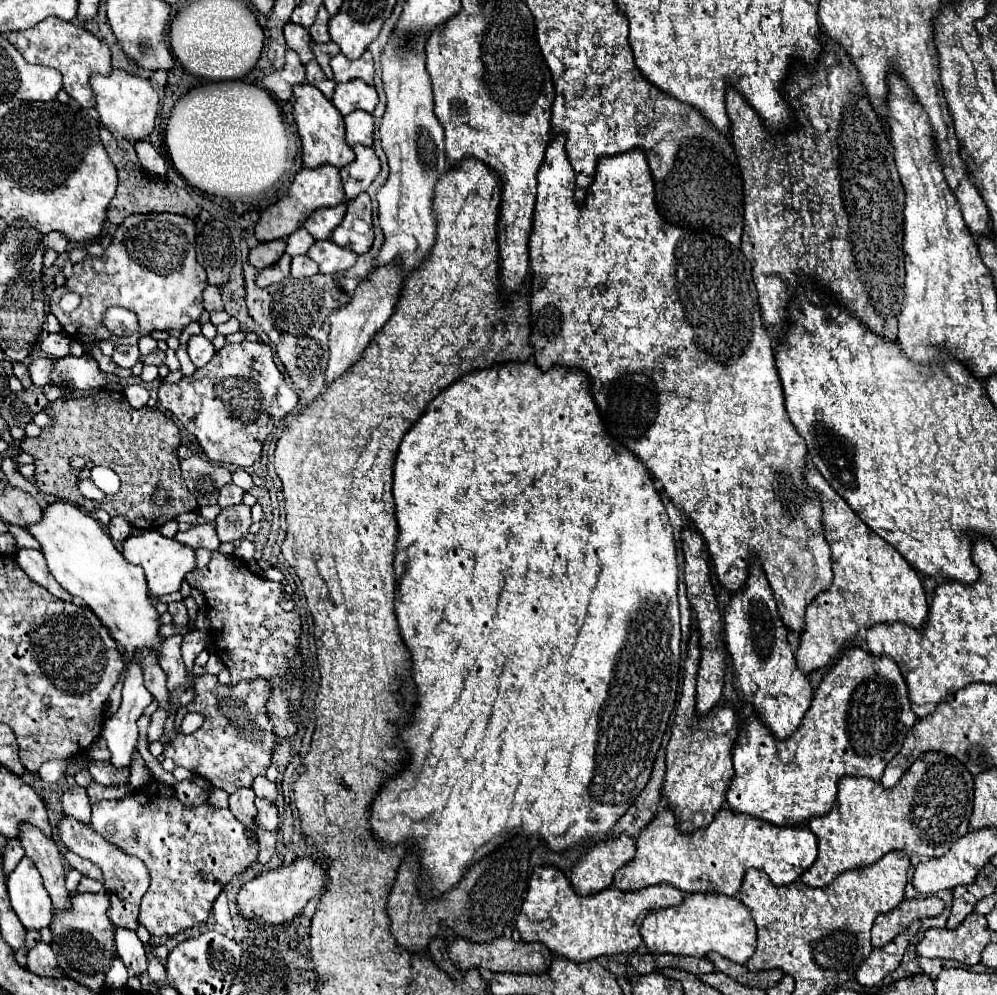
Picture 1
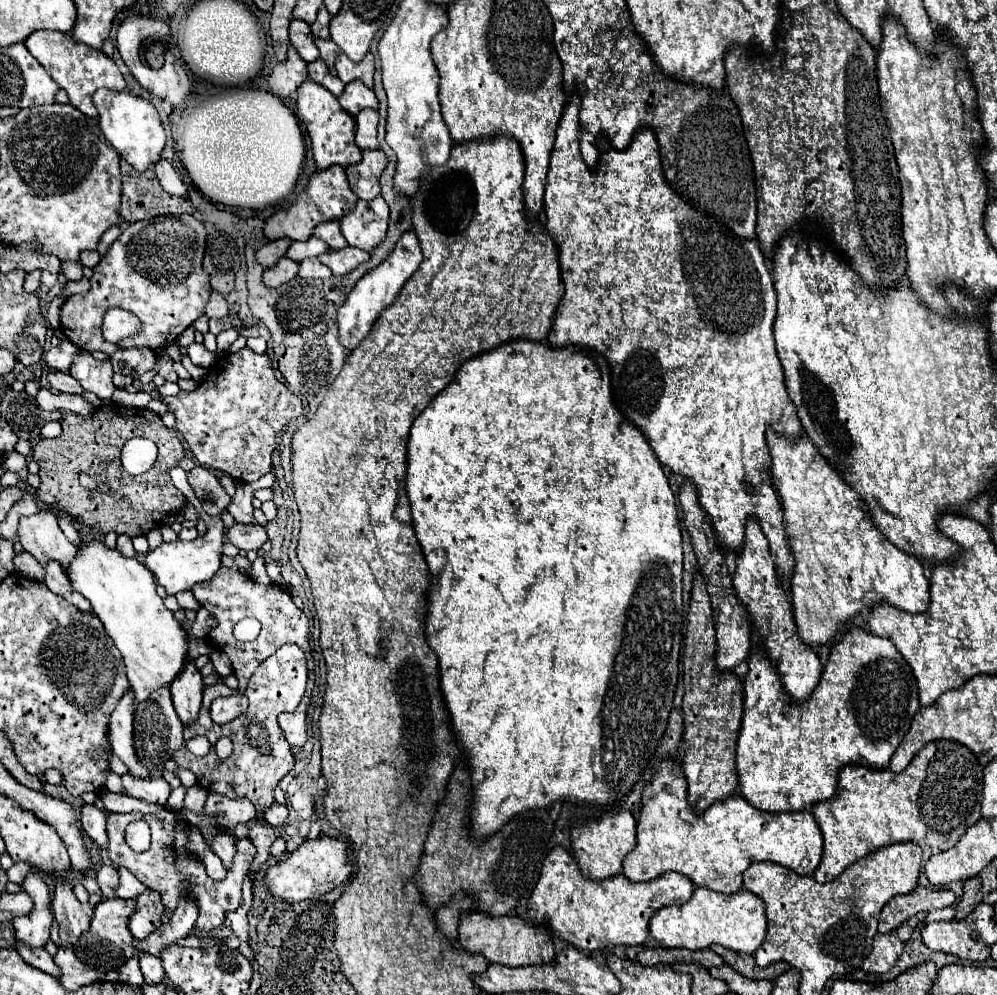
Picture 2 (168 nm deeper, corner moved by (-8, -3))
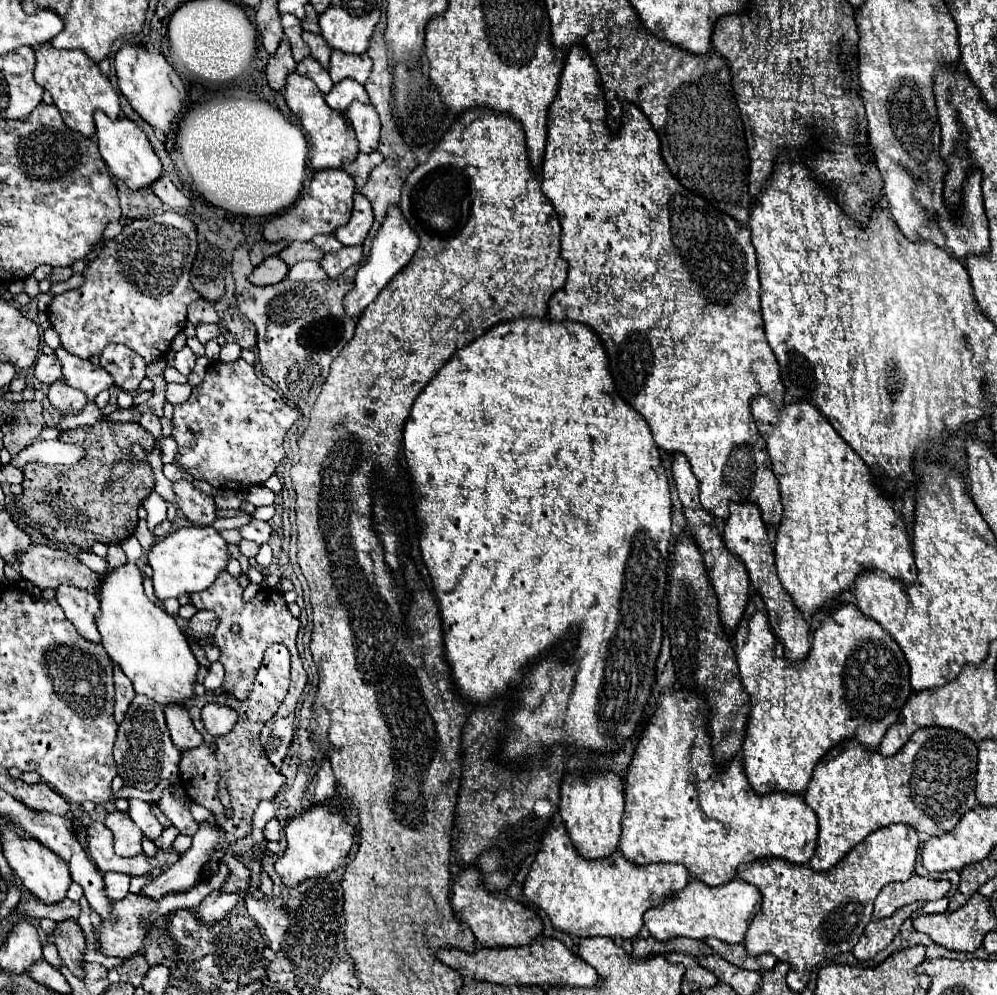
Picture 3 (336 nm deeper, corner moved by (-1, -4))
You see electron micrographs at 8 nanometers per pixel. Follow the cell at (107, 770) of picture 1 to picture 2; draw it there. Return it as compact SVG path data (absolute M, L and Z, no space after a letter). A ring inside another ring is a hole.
M125 773L125 775L121 775L121 781L123 781L123 789L127 795L145 799L151 803L159 803L159 805L165 805L169 799L169 793L171 793L169 783L163 777L141 779L141 777L133 777L131 773Z

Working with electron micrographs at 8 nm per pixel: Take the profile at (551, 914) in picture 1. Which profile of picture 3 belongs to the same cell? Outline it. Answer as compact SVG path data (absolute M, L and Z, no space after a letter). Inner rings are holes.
M550 824L524 882L524 894L530 904L546 910L554 928L570 932L576 938L636 938L644 912L666 902L666 898L682 890L686 882L688 870L682 864L638 866L628 862L620 852L588 860L576 852L562 824Z

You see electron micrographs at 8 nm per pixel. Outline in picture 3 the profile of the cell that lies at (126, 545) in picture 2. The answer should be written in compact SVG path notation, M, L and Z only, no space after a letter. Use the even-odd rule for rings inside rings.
M110 544L110 546L108 546L108 556L106 556L106 560L108 560L108 564L110 564L112 568L124 566L124 564L126 564L126 554L124 554L122 546L120 546L120 544Z

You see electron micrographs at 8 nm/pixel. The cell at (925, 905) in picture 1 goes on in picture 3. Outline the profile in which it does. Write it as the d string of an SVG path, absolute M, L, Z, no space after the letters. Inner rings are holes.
M914 874L906 882L886 884L876 898L874 918L882 920L882 918L894 914L894 910L898 910L910 902L916 902L916 900L938 900L948 894L950 886L952 884L948 880L932 880L932 878L924 878L918 874Z

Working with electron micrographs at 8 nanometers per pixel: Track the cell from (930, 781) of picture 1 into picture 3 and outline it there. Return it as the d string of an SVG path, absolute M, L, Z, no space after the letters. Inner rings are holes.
M940 726L916 730L910 736L910 740L898 750L898 754L888 758L876 750L862 746L858 740L844 740L836 744L814 766L812 780L804 790L806 804L818 816L818 842L810 866L816 872L830 870L832 866L836 866L838 860L842 860L848 854L848 850L862 842L870 832L888 824L908 824L924 836L940 836L950 832L958 824L962 814L976 806L976 756L978 748L974 740L970 740L962 732Z

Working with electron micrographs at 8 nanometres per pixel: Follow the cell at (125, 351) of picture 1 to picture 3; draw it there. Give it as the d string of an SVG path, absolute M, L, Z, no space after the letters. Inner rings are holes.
M110 344L100 356L100 366L110 372L114 384L124 392L136 392L146 370L146 362L122 344Z

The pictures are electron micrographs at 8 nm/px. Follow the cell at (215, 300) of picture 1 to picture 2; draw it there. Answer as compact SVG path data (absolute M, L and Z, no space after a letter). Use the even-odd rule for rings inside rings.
M211 293L211 299L207 303L207 309L205 309L205 315L211 319L211 317L227 317L227 301L221 293Z

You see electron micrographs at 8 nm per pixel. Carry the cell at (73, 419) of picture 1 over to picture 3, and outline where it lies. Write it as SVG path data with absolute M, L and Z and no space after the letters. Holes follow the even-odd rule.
M96 422L96 436L84 444L86 458L76 466L50 466L42 462L28 462L24 472L24 490L14 498L20 518L28 526L36 526L50 540L50 546L74 546L90 552L94 542L120 544L136 530L136 510L142 500L154 490L154 474L147 461L134 460L134 472L116 482L116 498L104 498L104 484L110 480L114 462L130 458L132 444L140 444L146 452L154 450L154 438L136 422Z

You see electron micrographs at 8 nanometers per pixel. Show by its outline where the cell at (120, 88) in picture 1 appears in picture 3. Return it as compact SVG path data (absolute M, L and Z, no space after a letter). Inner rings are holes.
M96 112L96 138L98 138L98 150L114 174L114 178L120 178L130 190L142 190L146 186L152 186L162 176L162 164L160 158L154 154L154 148L150 146L146 134L136 126L136 122L128 118L118 118L116 122L110 120L106 114Z

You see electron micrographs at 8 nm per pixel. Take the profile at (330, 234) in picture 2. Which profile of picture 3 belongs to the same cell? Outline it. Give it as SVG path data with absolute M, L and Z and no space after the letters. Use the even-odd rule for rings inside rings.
M320 234L320 236L314 236L312 242L314 242L324 254L328 254L328 252L338 252L338 250L342 248L342 244L336 240L334 234Z

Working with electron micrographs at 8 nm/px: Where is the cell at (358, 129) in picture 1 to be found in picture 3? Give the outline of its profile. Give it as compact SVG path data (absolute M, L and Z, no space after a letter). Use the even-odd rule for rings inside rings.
M352 102L346 110L346 118L352 122L358 138L358 148L364 154L370 154L378 150L378 138L380 138L380 118L372 104Z

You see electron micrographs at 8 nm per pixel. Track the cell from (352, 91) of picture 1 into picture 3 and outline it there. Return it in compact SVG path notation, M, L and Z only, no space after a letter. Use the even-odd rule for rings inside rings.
M344 78L342 82L334 84L334 88L326 94L326 104L338 112L344 112L350 106L350 102L354 102L354 100L366 104L368 94L362 84L350 80L350 78Z

